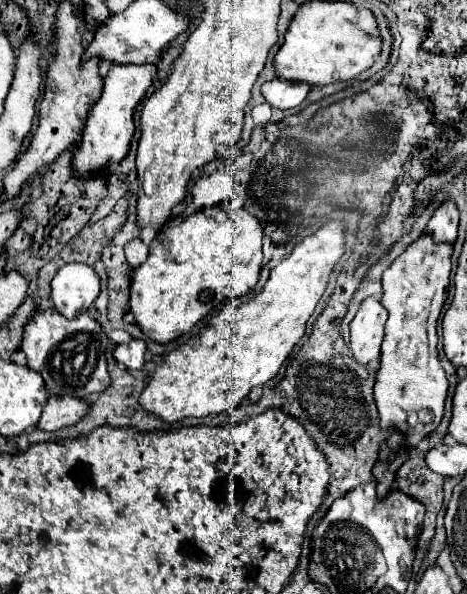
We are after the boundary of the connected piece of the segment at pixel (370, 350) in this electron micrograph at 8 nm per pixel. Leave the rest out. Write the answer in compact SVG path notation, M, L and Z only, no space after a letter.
M367 297L351 321L351 351L361 365L379 357L385 321L387 309L383 309L379 299Z

